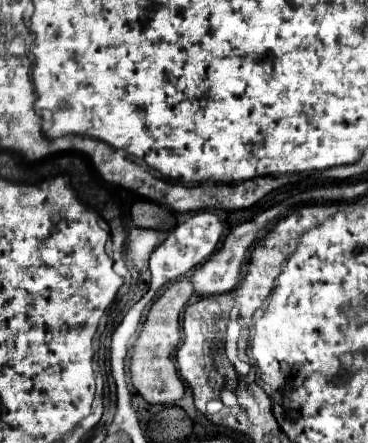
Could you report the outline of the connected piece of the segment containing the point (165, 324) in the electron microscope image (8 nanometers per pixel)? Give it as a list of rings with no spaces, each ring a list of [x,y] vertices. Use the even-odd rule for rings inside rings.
[[[189,279],[175,281],[165,289],[165,293],[151,305],[147,321],[143,323],[143,331],[139,333],[139,339],[133,347],[131,357],[131,381],[137,393],[151,405],[177,405],[177,401],[183,397],[185,387],[175,371],[173,365],[173,351],[181,339],[179,335],[179,313],[187,305],[189,297],[193,295],[193,285]]]

